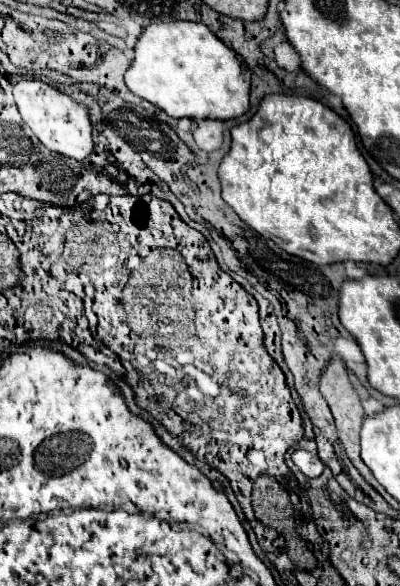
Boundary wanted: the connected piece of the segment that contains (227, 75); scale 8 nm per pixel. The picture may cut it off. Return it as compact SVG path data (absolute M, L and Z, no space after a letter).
M182 20L168 24L152 24L140 34L134 54L134 64L126 72L128 90L162 108L172 118L232 120L244 116L250 110L250 78L242 58L232 48L228 48L218 36L214 36L204 24Z

